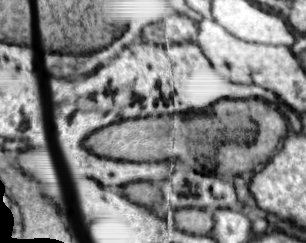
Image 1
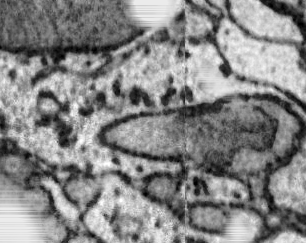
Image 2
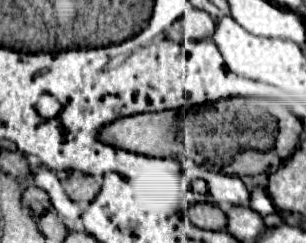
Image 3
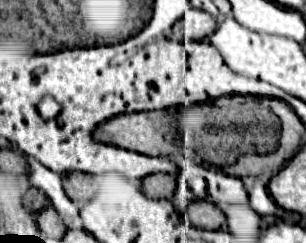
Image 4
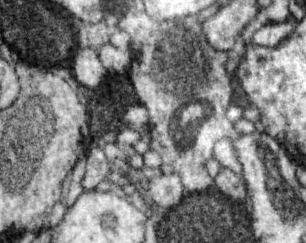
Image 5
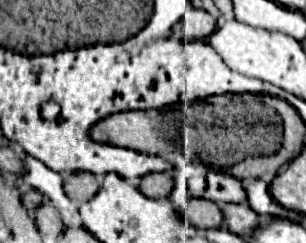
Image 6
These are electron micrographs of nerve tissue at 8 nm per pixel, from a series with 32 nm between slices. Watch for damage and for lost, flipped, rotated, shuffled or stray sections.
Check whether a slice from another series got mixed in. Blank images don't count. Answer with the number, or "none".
5

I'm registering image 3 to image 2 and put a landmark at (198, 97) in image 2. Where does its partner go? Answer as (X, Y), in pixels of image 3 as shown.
(198, 97)

